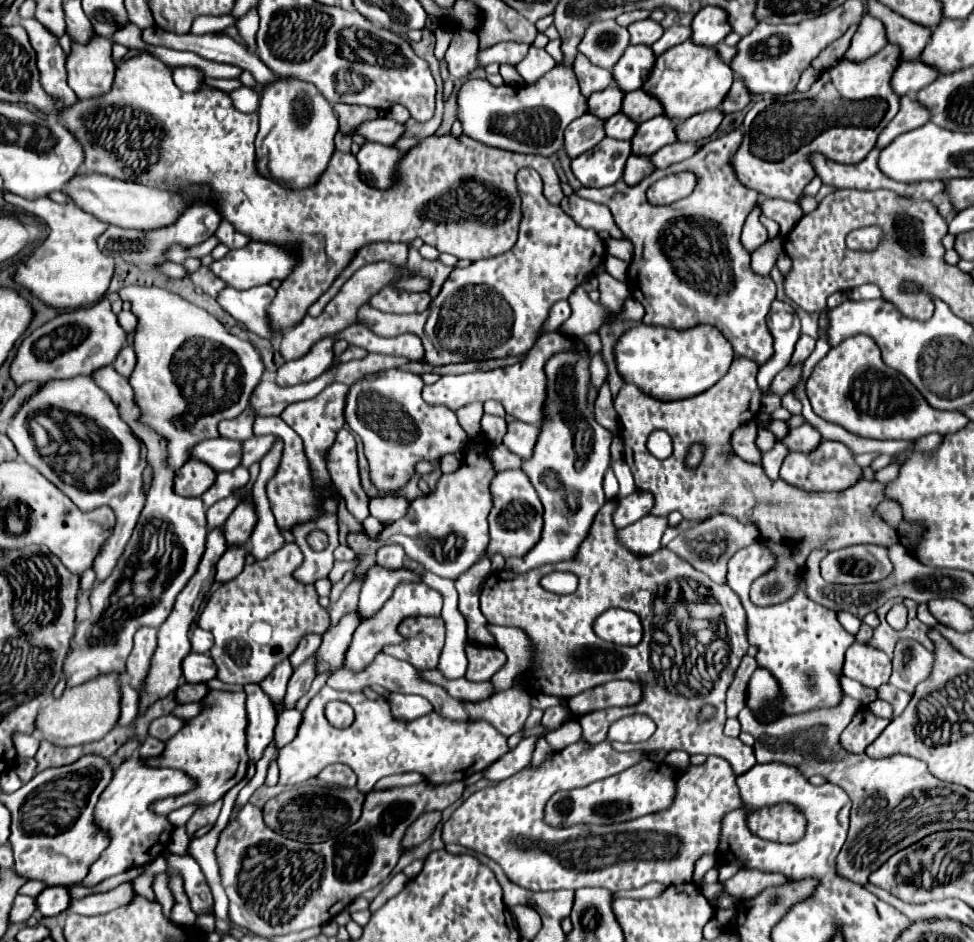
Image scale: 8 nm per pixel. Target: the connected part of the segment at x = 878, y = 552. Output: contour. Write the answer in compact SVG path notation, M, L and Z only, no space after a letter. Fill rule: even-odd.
M850 545L828 553L822 563L822 577L828 583L874 583L892 575L888 547Z

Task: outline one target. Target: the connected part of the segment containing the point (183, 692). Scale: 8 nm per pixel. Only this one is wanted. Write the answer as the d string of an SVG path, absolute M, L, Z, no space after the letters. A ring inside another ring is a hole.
M184 683L178 687L176 697L180 703L192 703L192 701L202 701L208 695L208 691L210 691L210 687L206 683L198 683L198 685Z

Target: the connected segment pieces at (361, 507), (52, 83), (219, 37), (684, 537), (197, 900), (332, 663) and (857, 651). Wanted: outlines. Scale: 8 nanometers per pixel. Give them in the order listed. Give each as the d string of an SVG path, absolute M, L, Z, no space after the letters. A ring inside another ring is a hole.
M340 429L334 445L326 451L326 467L330 473L330 481L336 487L338 495L346 501L348 511L364 521L368 513L368 497L360 485L358 463L356 463L356 441L350 431Z
M18 17L18 23L28 31L32 47L36 47L42 87L50 95L58 97L62 103L66 103L66 105L74 103L77 97L66 83L66 67L64 67L66 53L62 51L60 43L58 43L58 37L52 35L34 17L30 17L30 19L20 19Z
M148 27L142 31L142 37L146 43L152 43L152 45L164 45L164 47L172 47L172 49L178 49L178 51L192 51L196 55L200 55L202 59L208 59L208 61L218 61L218 63L228 63L228 65L236 65L236 67L242 67L246 71L250 71L254 75L254 79L258 83L272 83L276 81L278 77L272 75L272 71L258 59L256 53L250 53L246 49L246 45L238 43L236 39L232 39L230 35L222 33L222 31L214 31L214 33L204 33L204 35L176 35L176 33L168 33L168 31L160 31L158 27Z
M720 515L720 517L712 517L708 521L704 521L702 525L690 527L684 533L680 533L676 539L672 539L668 543L668 549L674 551L678 557L682 557L684 561L688 561L696 571L702 571L704 575L708 575L714 583L726 585L726 565L728 559L742 547L748 547L756 541L756 531L752 531L754 527L744 525L728 515Z
M166 851L164 857L168 859L168 869L172 873L180 873L180 877L184 879L184 889L186 889L186 895L190 899L190 907L196 913L196 917L208 915L208 911L214 911L212 909L214 907L212 891L206 883L206 877L204 877L200 865L190 855L180 857L180 855Z
M348 613L346 617L340 619L340 623L336 627L330 627L324 633L324 639L316 651L316 675L320 673L334 673L338 669L344 667L344 655L350 647L352 641L352 633L354 629L360 625L360 619L354 613Z
M854 643L846 651L844 675L860 681L862 685L880 687L888 683L890 671L892 671L892 663L888 655L876 651L874 647L868 647L866 643ZM876 657L880 657L880 661L876 661Z

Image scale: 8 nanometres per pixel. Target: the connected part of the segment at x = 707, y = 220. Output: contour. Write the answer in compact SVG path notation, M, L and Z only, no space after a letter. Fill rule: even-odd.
M734 129L718 139L708 141L694 157L680 161L668 169L656 169L650 177L646 177L642 183L630 187L622 179L610 187L602 189L586 189L582 187L576 191L576 195L602 203L612 211L614 223L624 233L626 239L634 243L634 257L628 267L628 285L632 291L632 297L640 301L646 309L644 323L646 325L662 325L672 327L678 331L692 329L700 323L716 327L734 347L736 355L754 359L756 363L766 363L772 357L772 335L766 327L766 315L770 311L772 301L776 299L776 285L770 277L760 277L750 269L750 253L740 243L740 231L742 225L752 211L758 193L744 187L734 173L734 167L730 163L732 155L738 151L742 143L742 129ZM680 171L690 171L696 175L698 183L694 191L666 207L652 207L646 201L646 189L660 179L660 175L672 175Z

